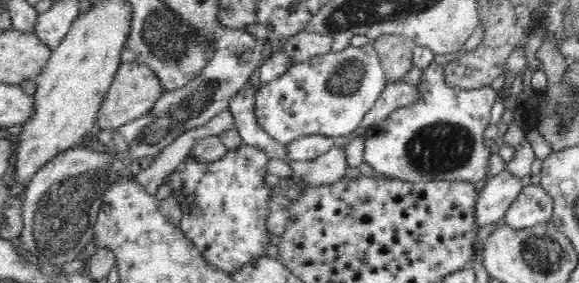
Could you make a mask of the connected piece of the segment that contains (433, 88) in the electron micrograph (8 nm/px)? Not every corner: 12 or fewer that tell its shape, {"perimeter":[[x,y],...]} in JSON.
{"perimeter":[[422,73],[419,103],[364,133],[377,174],[487,177],[498,92]]}

